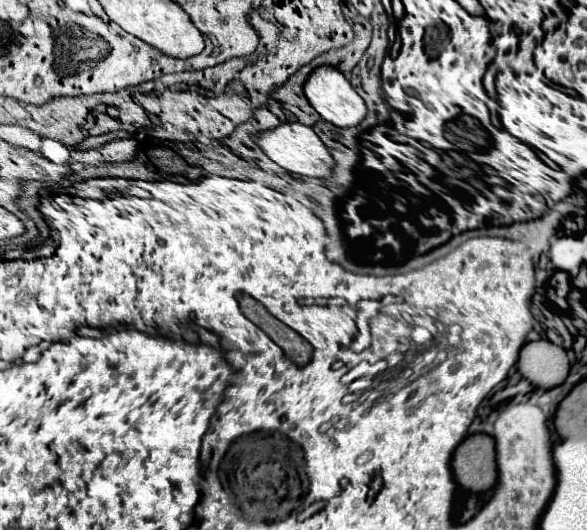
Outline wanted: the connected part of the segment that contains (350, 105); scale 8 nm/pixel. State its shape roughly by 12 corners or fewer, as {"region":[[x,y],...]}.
{"region":[[322,65],[304,85],[310,105],[336,127],[366,117],[364,99]]}

